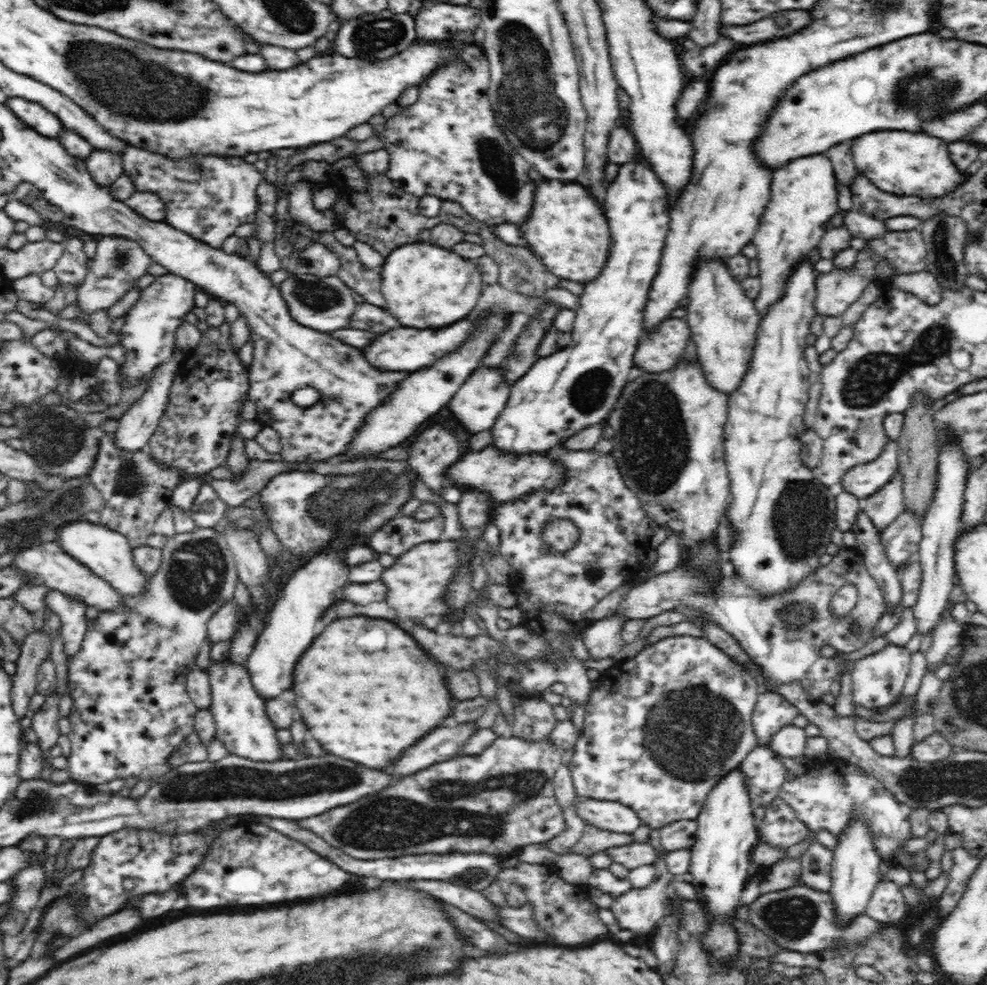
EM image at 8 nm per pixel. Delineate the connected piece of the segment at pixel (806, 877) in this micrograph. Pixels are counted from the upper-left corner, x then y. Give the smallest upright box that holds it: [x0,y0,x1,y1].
[799,839,833,892]

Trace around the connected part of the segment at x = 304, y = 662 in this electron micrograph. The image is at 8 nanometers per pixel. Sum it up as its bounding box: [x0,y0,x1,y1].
[294,616,453,770]

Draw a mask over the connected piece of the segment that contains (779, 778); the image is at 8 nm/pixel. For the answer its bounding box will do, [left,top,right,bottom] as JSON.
[741,745,787,807]

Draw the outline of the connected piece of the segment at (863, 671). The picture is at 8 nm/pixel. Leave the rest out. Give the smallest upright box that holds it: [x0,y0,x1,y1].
[851,643,910,710]

